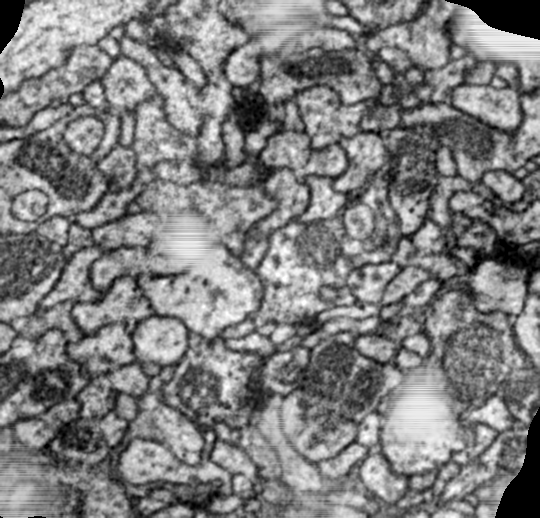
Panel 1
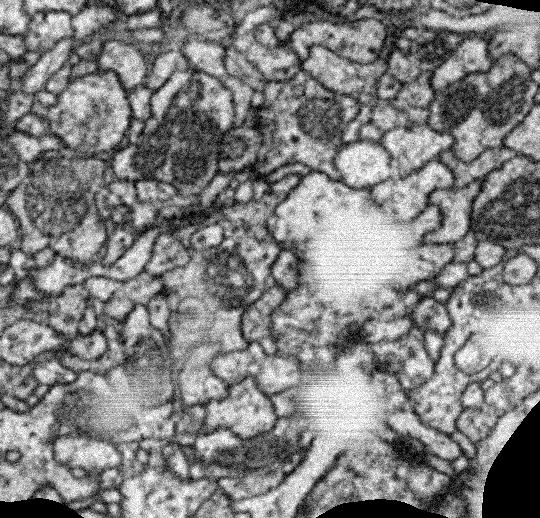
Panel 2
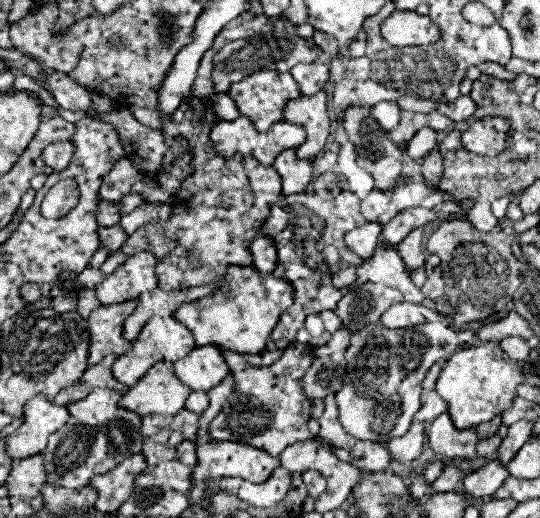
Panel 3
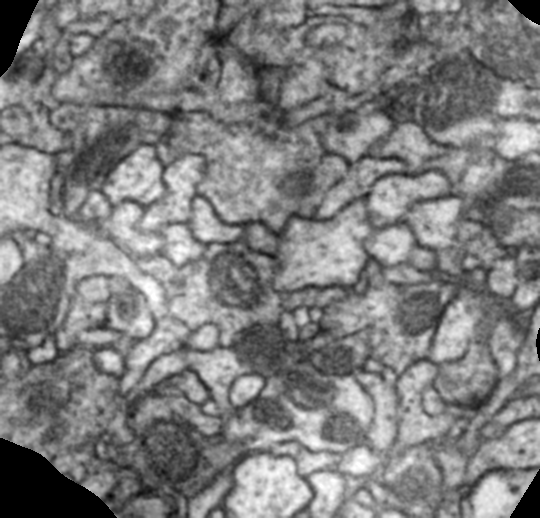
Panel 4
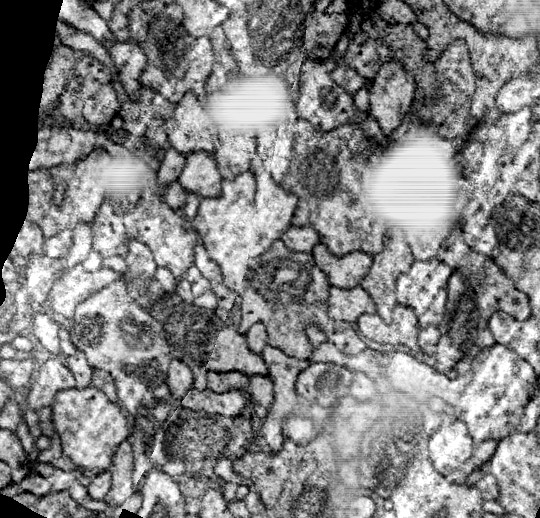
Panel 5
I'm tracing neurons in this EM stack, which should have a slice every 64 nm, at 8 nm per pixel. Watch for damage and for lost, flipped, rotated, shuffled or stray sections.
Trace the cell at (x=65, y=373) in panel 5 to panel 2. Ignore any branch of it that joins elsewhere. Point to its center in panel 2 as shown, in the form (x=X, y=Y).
(x=121, y=57)

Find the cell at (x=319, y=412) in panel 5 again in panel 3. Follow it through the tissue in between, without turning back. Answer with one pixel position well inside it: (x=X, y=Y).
(x=424, y=143)

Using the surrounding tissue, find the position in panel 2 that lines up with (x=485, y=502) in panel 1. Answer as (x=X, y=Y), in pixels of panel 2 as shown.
(x=16, y=58)

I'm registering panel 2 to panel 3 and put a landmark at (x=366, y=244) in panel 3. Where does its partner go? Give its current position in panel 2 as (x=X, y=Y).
(x=165, y=252)

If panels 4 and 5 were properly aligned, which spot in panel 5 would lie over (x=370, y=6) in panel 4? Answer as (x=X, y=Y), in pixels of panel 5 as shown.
(x=404, y=2)

